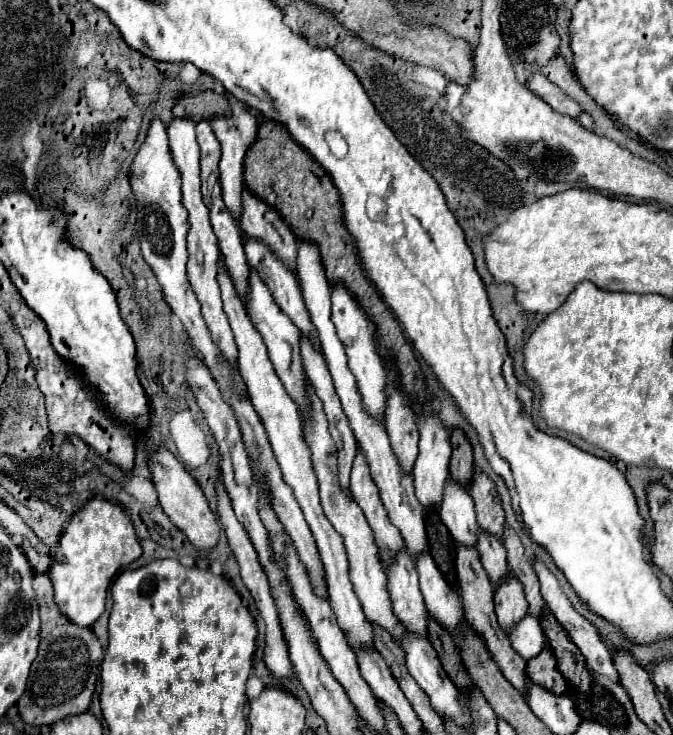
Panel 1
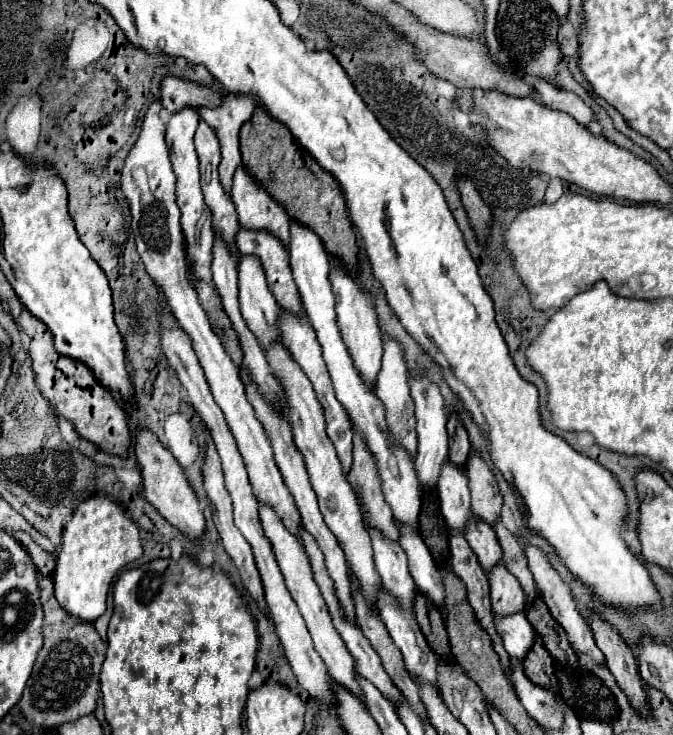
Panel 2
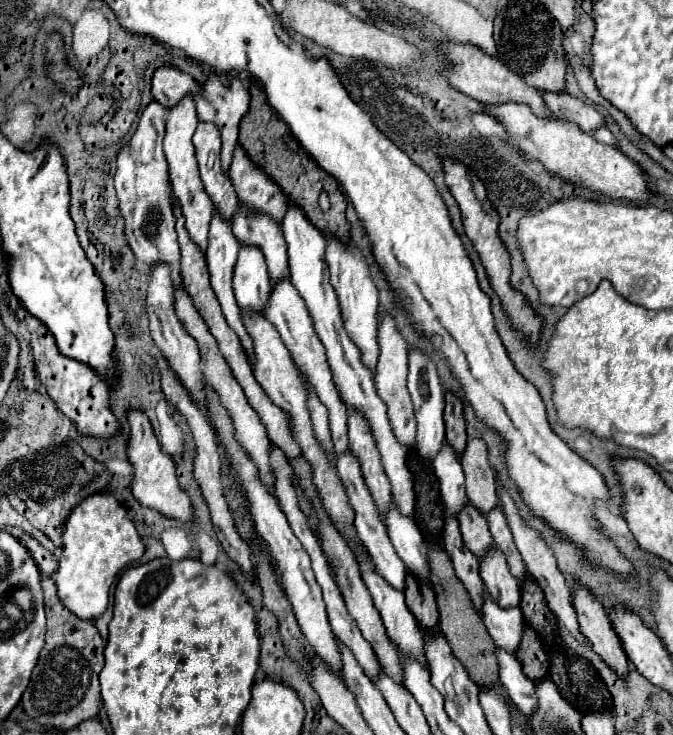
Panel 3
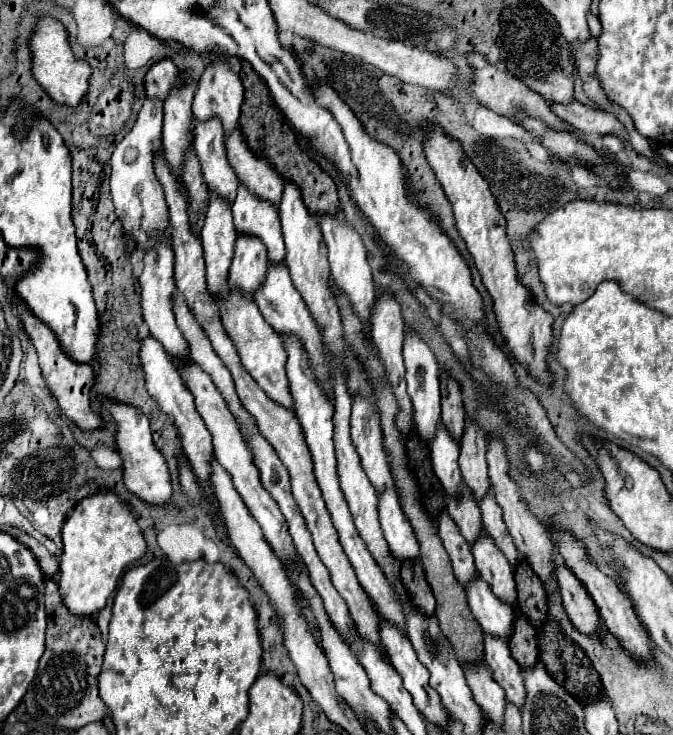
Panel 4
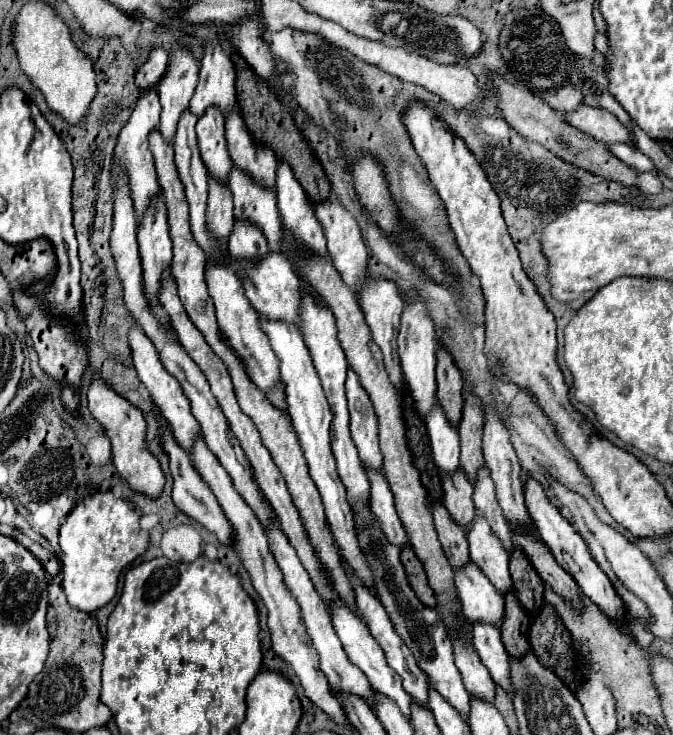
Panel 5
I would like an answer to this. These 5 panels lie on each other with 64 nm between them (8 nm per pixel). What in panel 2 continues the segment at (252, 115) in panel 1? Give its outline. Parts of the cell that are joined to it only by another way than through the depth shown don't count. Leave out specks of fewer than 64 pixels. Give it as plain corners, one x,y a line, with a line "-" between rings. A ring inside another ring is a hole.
222,94
224,104
220,108
200,108
200,118
216,130
216,136
222,146
222,162
220,162
220,182
230,192
234,170
240,164
240,144
238,132
244,122
252,116
256,108
256,100
244,94

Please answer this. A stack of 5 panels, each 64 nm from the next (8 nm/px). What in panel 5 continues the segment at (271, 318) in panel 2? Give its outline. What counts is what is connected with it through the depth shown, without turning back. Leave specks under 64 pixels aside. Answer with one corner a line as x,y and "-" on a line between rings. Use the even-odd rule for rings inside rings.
236,220
228,236
228,250
232,256
240,256
240,260
246,262
264,256
270,248
260,228
252,228
252,224
240,224
240,220

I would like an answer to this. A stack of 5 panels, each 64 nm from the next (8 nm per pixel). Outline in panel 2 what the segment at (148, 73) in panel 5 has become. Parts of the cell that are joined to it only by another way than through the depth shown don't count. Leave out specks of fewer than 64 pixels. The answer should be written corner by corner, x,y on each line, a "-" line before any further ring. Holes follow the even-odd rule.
164,76
160,80
160,102
168,112
178,112
186,106
214,108
220,104
220,94
214,88
200,86
186,78

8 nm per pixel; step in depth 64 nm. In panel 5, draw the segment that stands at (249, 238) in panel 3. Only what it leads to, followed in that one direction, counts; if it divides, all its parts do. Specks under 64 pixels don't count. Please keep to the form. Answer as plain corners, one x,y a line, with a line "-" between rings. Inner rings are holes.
234,166
228,178
228,188
234,196
236,218
244,218
260,226
270,242
270,250
280,250
282,226
276,206
276,192
268,192
268,188
256,188
256,184
248,180
248,174

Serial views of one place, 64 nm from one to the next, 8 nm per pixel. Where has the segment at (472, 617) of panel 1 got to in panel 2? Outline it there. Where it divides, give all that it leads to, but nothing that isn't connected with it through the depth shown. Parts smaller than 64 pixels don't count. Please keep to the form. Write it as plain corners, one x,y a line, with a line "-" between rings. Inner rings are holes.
450,530
450,566
456,572
456,576
466,584
468,590
468,602
474,608
474,614
478,618
478,622
482,624
482,628
492,636
494,640
494,650
500,656
500,662
504,666
504,670
508,670
508,654
502,648
500,636
494,630
492,624
492,606
490,606
490,588
488,588
488,578
480,566
480,562
476,560
476,554
468,548
468,542
464,540
464,536
456,530

